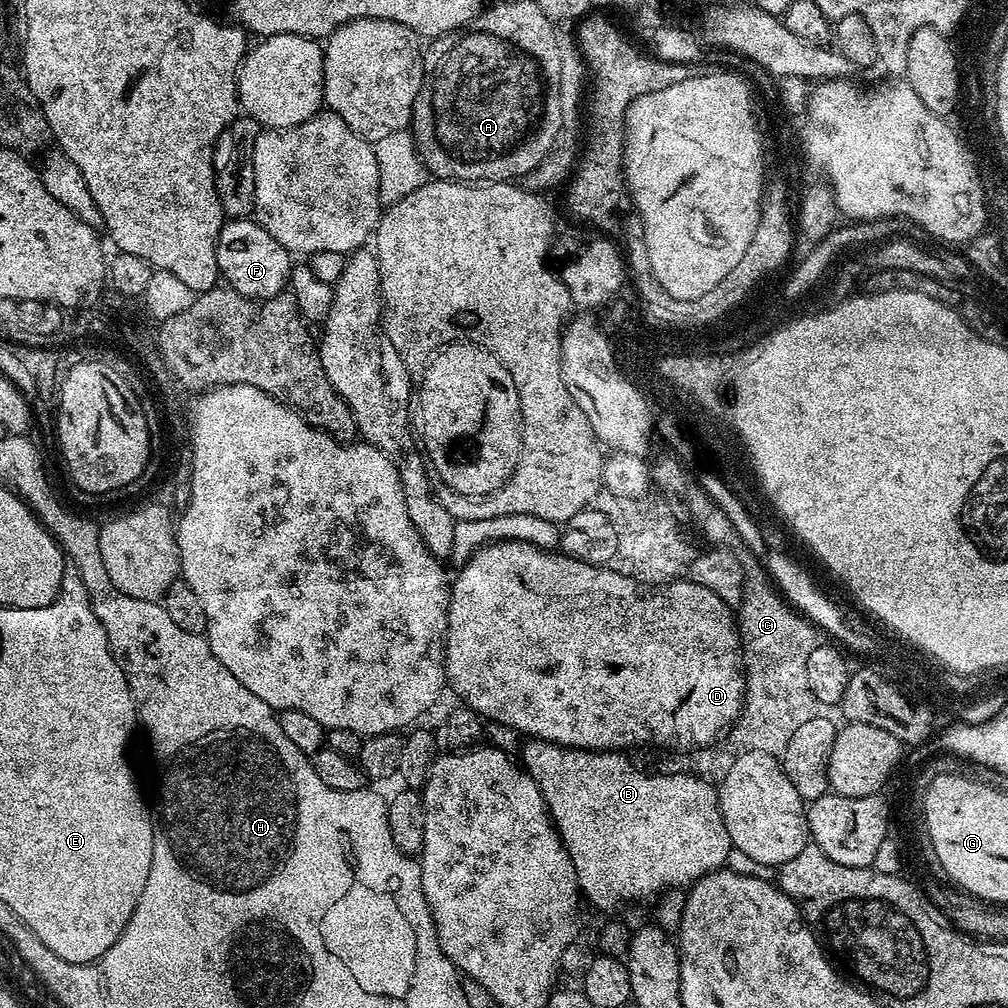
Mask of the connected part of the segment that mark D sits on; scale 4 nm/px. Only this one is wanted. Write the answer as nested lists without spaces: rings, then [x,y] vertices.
[[[494,540],[491,544],[484,544],[481,548],[476,549],[471,558],[459,565],[457,572],[460,573],[457,574],[456,580],[454,576],[448,593],[448,625],[444,639],[444,674],[450,688],[453,688],[464,699],[461,701],[467,707],[473,708],[485,721],[497,720],[498,723],[505,724],[506,727],[513,728],[516,732],[521,732],[524,738],[545,740],[551,744],[560,744],[564,748],[608,748],[608,744],[640,744],[641,742],[680,744],[680,748],[684,748],[684,744],[705,744],[708,740],[712,740],[712,736],[716,736],[716,732],[720,732],[720,728],[724,728],[724,724],[728,724],[728,720],[732,720],[732,716],[736,716],[736,708],[740,709],[742,703],[740,699],[743,689],[742,649],[733,609],[729,608],[714,590],[710,590],[704,585],[698,585],[688,580],[669,580],[668,583],[659,586],[641,586],[631,575],[623,576],[622,573],[615,572],[614,568],[587,564],[572,556],[565,555],[560,550],[539,548],[536,544],[527,544],[525,540]]]

